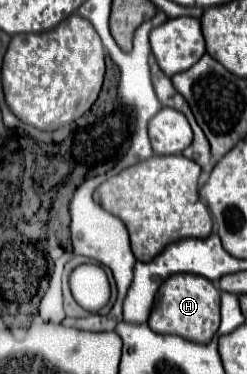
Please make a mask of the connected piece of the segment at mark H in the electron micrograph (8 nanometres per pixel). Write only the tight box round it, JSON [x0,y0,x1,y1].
[149,273,221,343]

